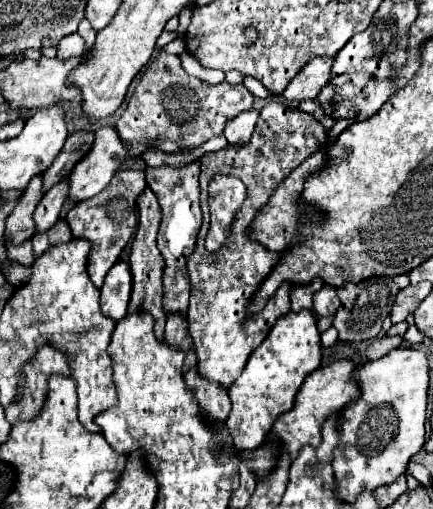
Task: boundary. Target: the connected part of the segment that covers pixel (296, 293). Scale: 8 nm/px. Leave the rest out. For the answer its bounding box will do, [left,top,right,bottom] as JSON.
[291,282,323,310]

